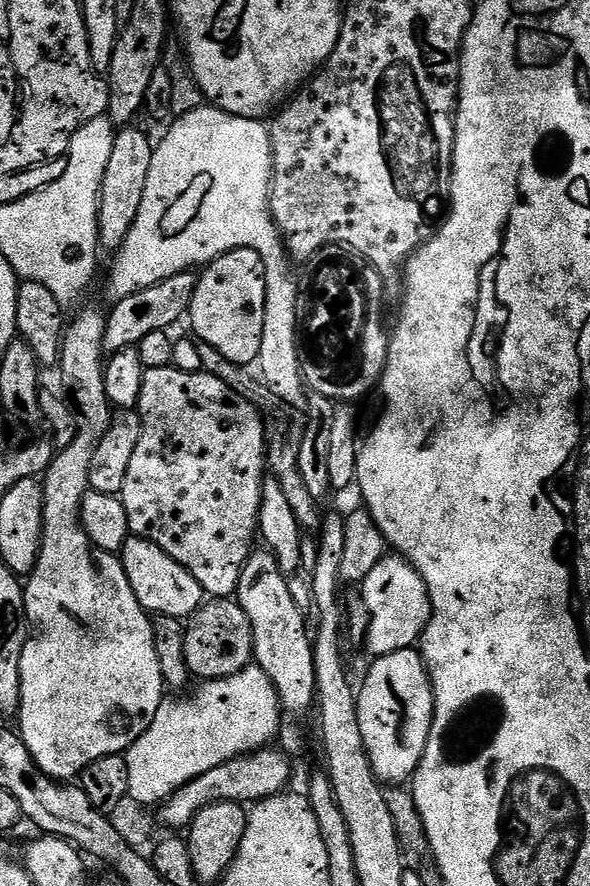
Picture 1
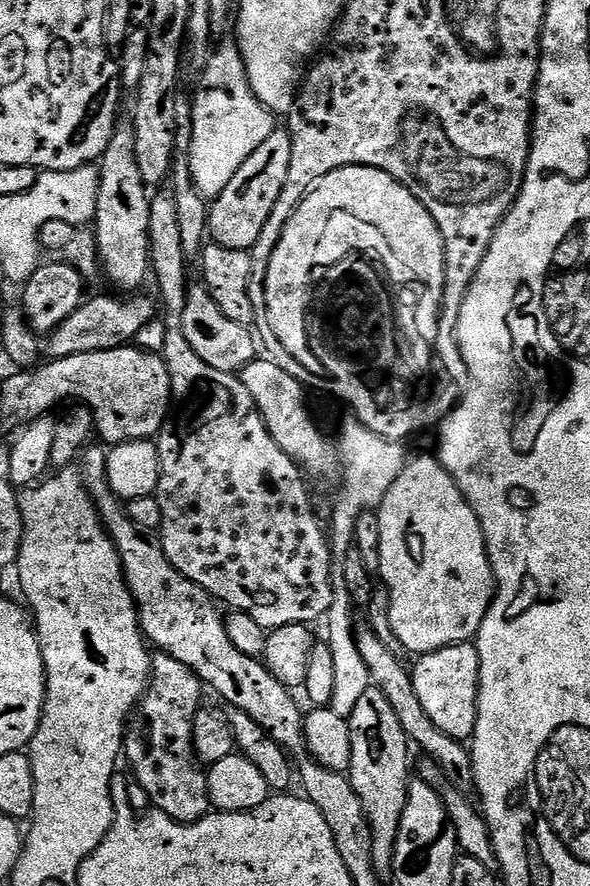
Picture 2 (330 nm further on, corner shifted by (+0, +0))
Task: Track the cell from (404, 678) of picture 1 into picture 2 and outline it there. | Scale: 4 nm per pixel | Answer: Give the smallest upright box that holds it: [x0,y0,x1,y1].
[411,643,480,742]

